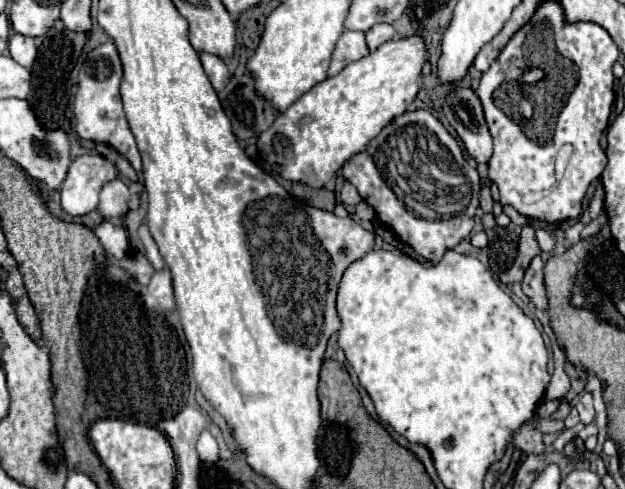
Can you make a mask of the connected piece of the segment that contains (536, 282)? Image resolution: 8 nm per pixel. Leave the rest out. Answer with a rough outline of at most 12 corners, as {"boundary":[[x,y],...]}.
{"boundary":[[534,257],[522,291],[536,309],[548,307],[544,293],[542,257]]}

